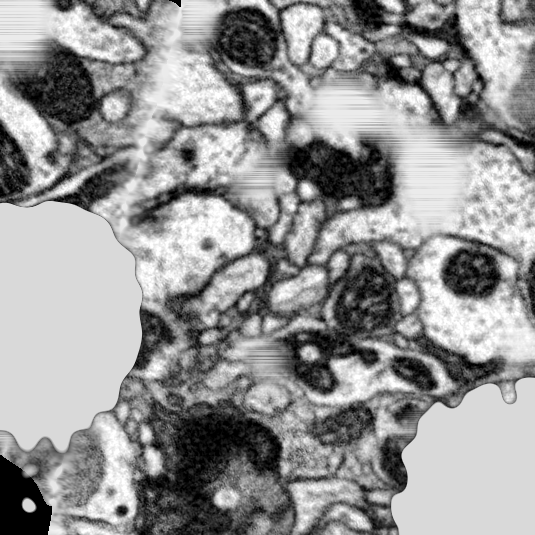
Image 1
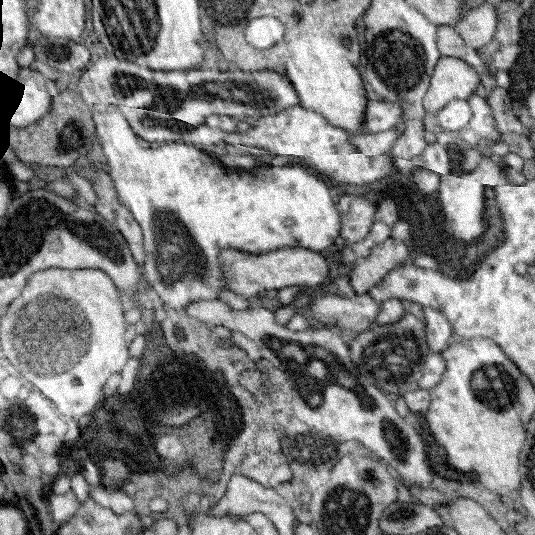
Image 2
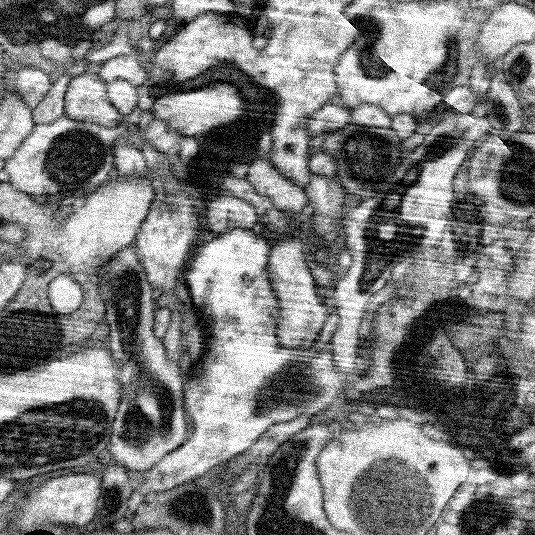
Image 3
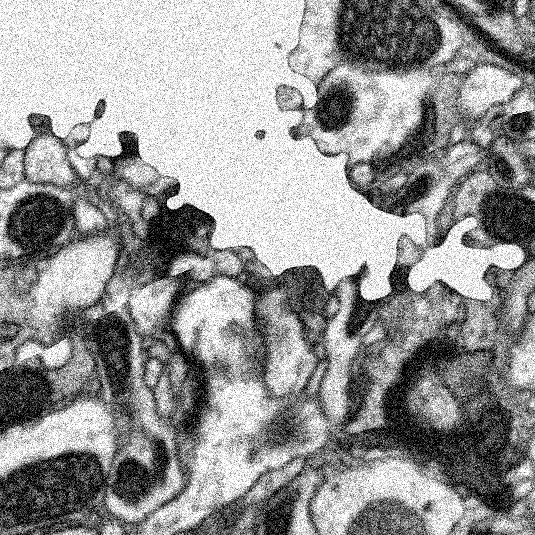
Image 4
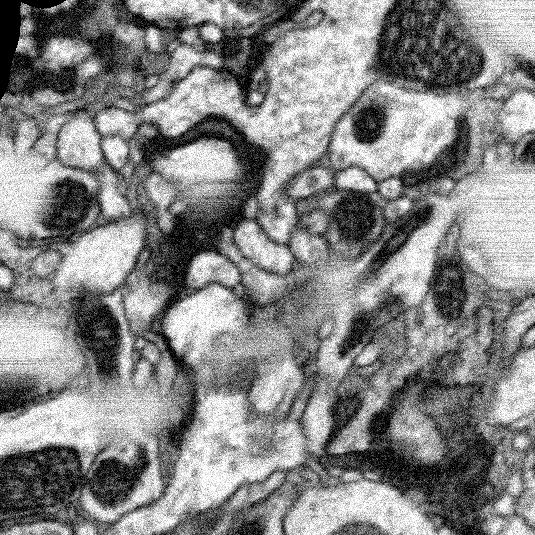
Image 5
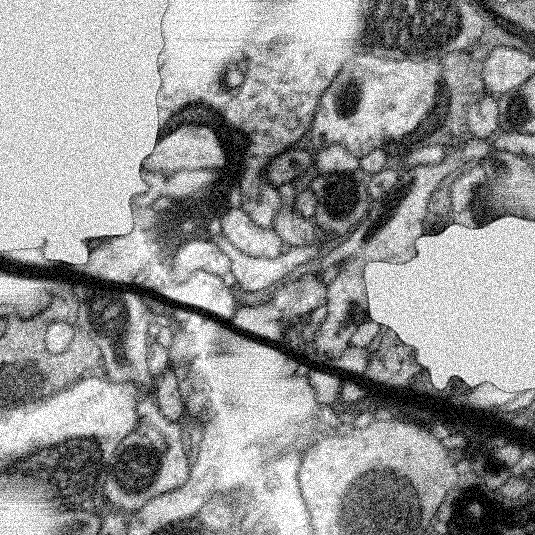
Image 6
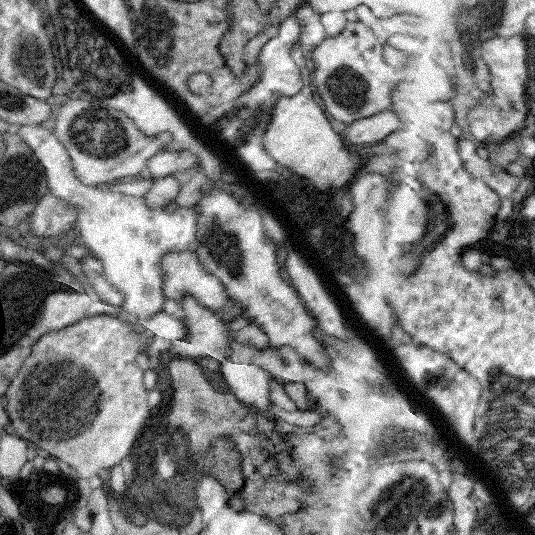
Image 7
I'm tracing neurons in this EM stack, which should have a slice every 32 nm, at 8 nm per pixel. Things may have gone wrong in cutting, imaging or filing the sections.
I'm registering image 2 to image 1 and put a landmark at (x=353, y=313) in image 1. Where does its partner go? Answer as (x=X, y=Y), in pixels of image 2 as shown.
(x=376, y=359)

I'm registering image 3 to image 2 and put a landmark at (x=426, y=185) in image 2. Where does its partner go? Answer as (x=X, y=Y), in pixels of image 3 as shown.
(x=190, y=149)

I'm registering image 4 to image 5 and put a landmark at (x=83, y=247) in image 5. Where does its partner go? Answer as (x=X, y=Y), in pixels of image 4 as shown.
(x=60, y=261)

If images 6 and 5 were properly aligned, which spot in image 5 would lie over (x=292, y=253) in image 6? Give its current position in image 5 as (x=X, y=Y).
(x=304, y=268)

